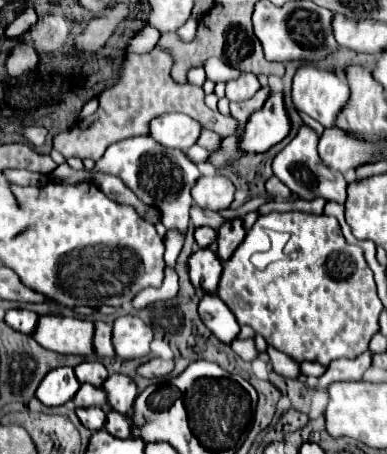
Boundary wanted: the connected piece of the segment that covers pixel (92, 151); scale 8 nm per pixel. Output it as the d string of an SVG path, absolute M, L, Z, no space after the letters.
M153 48L147 54L129 54L121 64L119 80L111 88L105 88L99 94L97 112L93 116L85 118L77 126L77 130L57 134L53 138L53 148L57 152L61 152L65 158L77 156L81 160L83 158L99 160L103 156L103 152L107 150L107 146L111 146L113 142L123 140L123 138L133 138L133 136L147 136L149 122L153 118L159 118L161 114L169 114L169 112L187 114L187 116L195 118L197 122L201 122L203 128L215 130L223 138L233 136L237 132L235 128L239 128L239 122L235 118L209 110L203 102L203 90L189 82L177 84L169 76L169 70L171 70L171 56L167 56L167 52L163 52L159 48Z

